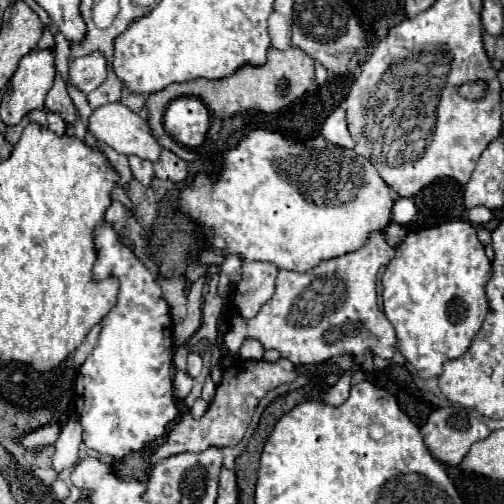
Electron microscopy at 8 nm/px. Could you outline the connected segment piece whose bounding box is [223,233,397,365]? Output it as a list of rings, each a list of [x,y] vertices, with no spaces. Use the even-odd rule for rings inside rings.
[[[371,233],[361,249],[321,261],[309,273],[279,271],[275,295],[253,319],[233,315],[231,327],[223,337],[225,347],[237,353],[245,339],[255,339],[265,349],[277,349],[283,359],[295,365],[317,365],[341,355],[351,355],[361,365],[367,351],[381,359],[393,359],[397,335],[377,305],[377,275],[393,257],[395,249],[385,243],[383,233]],[[297,297],[301,297],[301,325],[289,325],[289,309],[293,309]]]

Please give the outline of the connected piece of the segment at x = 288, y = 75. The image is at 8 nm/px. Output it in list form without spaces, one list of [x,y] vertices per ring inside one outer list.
[[[289,47],[285,51],[279,51],[279,49],[269,49],[267,53],[267,63],[263,67],[245,67],[245,69],[239,69],[237,73],[233,73],[233,77],[225,77],[225,81],[205,81],[205,79],[197,79],[197,81],[187,81],[185,85],[169,85],[157,93],[153,93],[149,99],[147,99],[147,107],[149,107],[149,127],[151,127],[151,133],[157,137],[157,141],[173,151],[177,157],[193,163],[197,161],[201,155],[197,151],[191,151],[191,149],[185,149],[185,147],[177,147],[177,143],[165,133],[163,129],[163,115],[167,111],[167,105],[181,97],[181,95],[197,95],[197,99],[201,99],[207,109],[227,121],[239,113],[245,113],[245,111],[259,111],[259,113],[275,113],[283,107],[287,107],[289,103],[293,103],[295,99],[303,97],[307,93],[307,89],[311,87],[313,83],[313,59],[307,57],[305,53],[301,53],[301,49],[297,47]]]

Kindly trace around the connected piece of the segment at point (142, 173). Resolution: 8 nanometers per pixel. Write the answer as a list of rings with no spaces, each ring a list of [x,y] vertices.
[[[129,157],[129,165],[131,165],[131,171],[133,171],[133,177],[143,185],[143,187],[149,187],[153,189],[153,179],[155,179],[155,171],[153,171],[153,165],[149,161],[141,161],[139,157]]]

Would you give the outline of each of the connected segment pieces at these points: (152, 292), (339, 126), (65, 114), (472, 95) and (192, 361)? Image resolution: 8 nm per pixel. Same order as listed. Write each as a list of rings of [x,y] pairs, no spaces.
[[[103,223],[97,229],[95,237],[97,245],[97,263],[93,267],[93,277],[103,279],[115,275],[121,283],[117,305],[103,319],[103,331],[93,353],[79,367],[79,375],[75,381],[75,407],[79,421],[83,425],[83,441],[89,449],[95,449],[101,455],[111,455],[113,459],[123,459],[133,451],[141,451],[151,441],[159,439],[167,425],[177,419],[179,409],[173,395],[173,337],[171,337],[171,317],[169,307],[163,299],[161,287],[151,271],[135,259],[133,251],[119,241],[119,235],[111,229],[109,223]]]
[[[337,107],[337,109],[327,117],[327,121],[323,123],[321,135],[325,137],[327,143],[333,143],[333,145],[339,145],[339,147],[345,147],[345,149],[353,149],[353,147],[355,147],[355,141],[351,139],[349,131],[347,131],[345,111],[343,111],[341,107]]]
[[[59,73],[55,75],[55,83],[53,83],[53,87],[49,89],[49,93],[45,97],[45,109],[53,111],[53,113],[59,113],[63,117],[63,121],[67,121],[67,123],[75,121],[77,109],[71,103],[71,99],[67,95],[67,89],[65,89],[65,81]]]
[[[467,83],[467,85],[461,85],[459,87],[459,93],[467,99],[477,99],[483,95],[483,89],[485,89],[485,83]]]
[[[191,353],[189,359],[187,359],[187,375],[195,379],[195,377],[199,377],[201,369],[203,369],[203,361],[201,361],[201,357],[195,355],[195,353]]]

